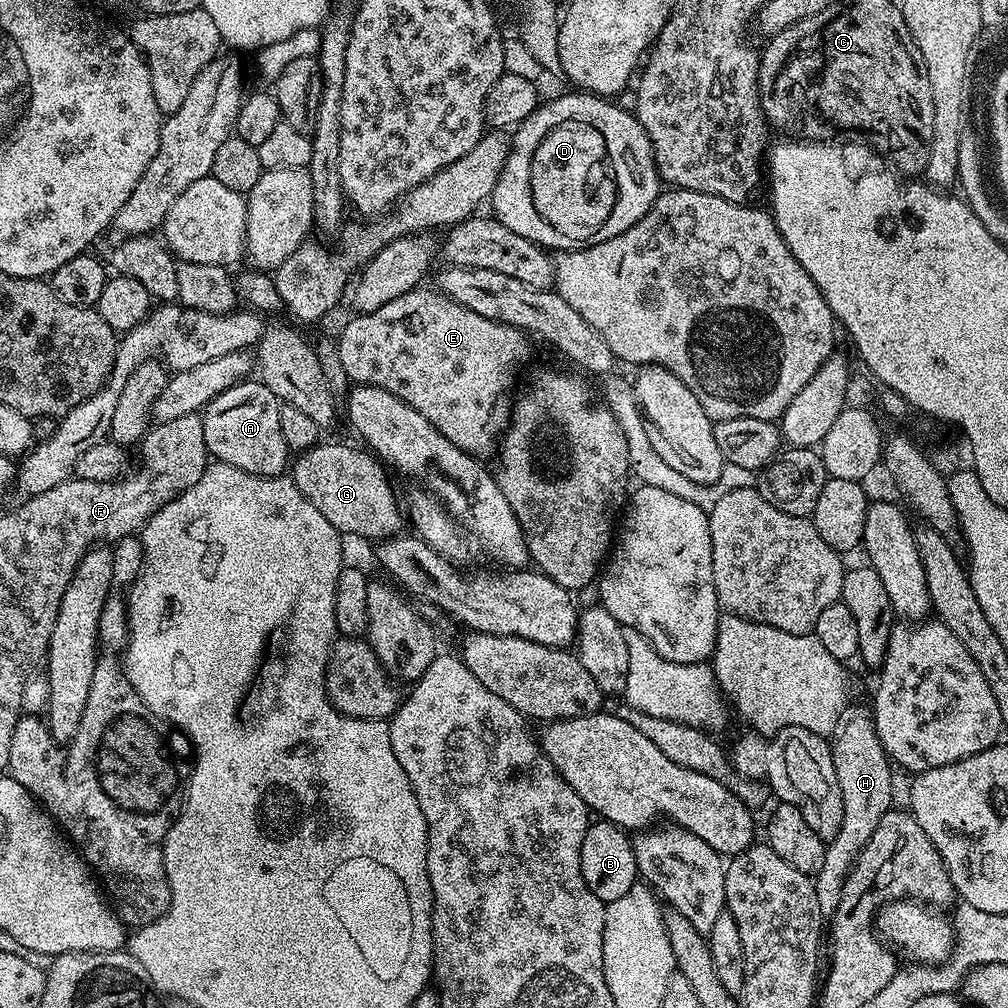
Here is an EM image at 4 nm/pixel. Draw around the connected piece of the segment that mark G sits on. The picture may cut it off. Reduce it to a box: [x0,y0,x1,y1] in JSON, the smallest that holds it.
[290,442,406,542]

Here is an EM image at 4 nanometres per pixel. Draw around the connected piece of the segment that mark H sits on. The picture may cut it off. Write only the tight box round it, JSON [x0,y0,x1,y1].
[814,706,894,918]

